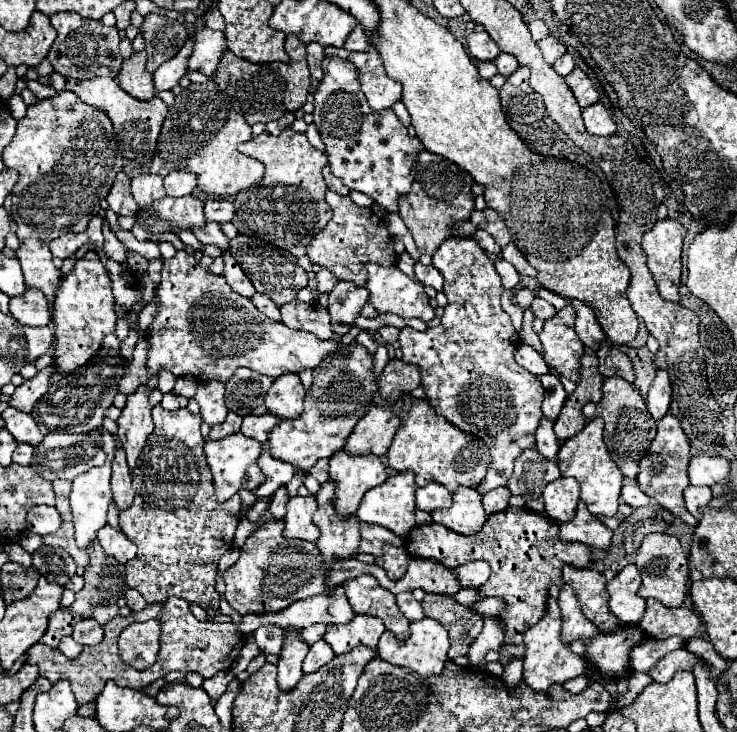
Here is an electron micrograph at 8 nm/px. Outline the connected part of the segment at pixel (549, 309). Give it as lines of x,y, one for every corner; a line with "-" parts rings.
536,297
536,299
534,299
534,303
532,303
532,313
534,313
538,319
546,321
546,319
552,319
552,317
556,315
556,309
554,309
548,301
544,301
544,299

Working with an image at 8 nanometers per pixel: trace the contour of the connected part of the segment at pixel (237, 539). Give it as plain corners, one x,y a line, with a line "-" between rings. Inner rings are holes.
265,515
261,516
261,518
254,523
249,522
246,518
240,520
233,540
234,547
242,548
246,539
250,537
250,535
252,535
252,533
266,521
267,517

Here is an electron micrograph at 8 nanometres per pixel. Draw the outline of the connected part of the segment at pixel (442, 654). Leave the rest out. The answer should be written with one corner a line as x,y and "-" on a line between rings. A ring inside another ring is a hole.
424,617
420,621
410,623
410,639
406,639
406,641
400,641
390,631
384,631
380,637
380,643
378,643
378,653
380,653
380,659
384,659
392,665
402,665
402,667
408,667
408,669
420,673
422,677
428,677
428,675
438,675
444,669
446,659
448,659
446,657
448,647
450,647
448,631
436,619

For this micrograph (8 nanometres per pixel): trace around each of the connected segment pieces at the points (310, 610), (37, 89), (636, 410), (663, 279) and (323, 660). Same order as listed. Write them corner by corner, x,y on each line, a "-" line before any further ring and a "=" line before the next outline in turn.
336,585
332,595
314,595
302,601
292,603
290,607
282,609
280,613
272,615
254,615
246,613
240,625
240,633
252,633
260,625
278,625
278,627
310,627
314,623
348,623
354,619
354,611
346,601
344,587
=
25,77
24,79
26,81
26,87
28,87
28,89
32,89
32,91
38,95
38,99
44,99
44,97
54,97
54,95
56,95
56,91
54,91
52,87
42,85
42,83
37,80
29,80
=
606,377
604,385
602,385
602,399
598,403
584,405
582,411
584,411
588,421
591,421
594,417
604,419
604,423
606,423
604,441
608,445
608,451
610,451
612,459
620,461
620,467
622,467
624,475
630,475
630,479
636,479
638,461
644,457
644,453
648,451
648,445
656,437
656,421
648,413
640,391
622,377
=
674,219
658,221
652,231
644,233
642,249
648,257
648,269
656,281
658,293
666,301
678,301
680,287
680,255
682,255
682,239
686,229
=
324,639
316,641
316,643
310,647
310,651
308,651
306,659
304,659
304,673
312,673
312,671
320,669
320,667
326,665
332,657
334,657
332,647
330,647

